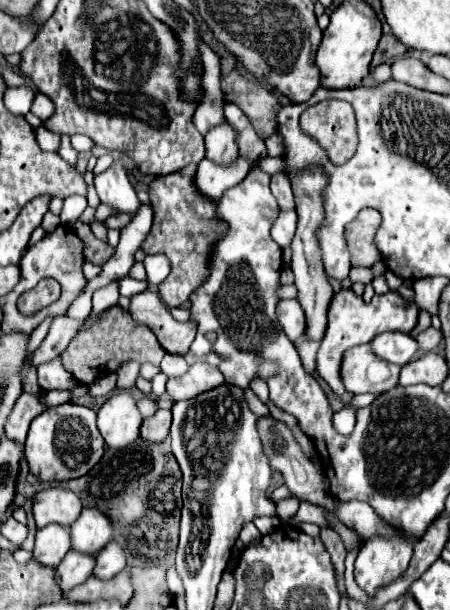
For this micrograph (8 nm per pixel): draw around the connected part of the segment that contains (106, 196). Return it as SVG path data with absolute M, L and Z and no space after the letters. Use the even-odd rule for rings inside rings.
M116 159L116 163L110 169L96 175L94 185L100 201L116 207L118 213L136 211L142 205L136 197L136 191L128 177L128 167L122 159Z

